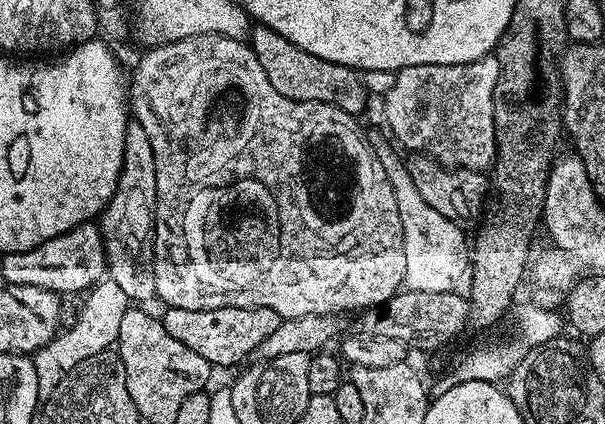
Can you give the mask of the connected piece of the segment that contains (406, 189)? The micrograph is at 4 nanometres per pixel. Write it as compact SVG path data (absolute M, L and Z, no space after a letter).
M370 132L369 138L371 148L377 153L389 181L393 185L393 197L397 197L397 213L401 213L401 229L403 230L403 240L405 241L405 277L403 287L409 291L420 291L421 293L445 293L456 290L459 278L466 276L469 271L469 243L463 240L464 228L455 223L449 217L437 213L433 205L425 202L425 197L417 193L417 185L413 185L413 177L409 177L404 156L399 156L400 152L393 146L392 140L381 132Z

